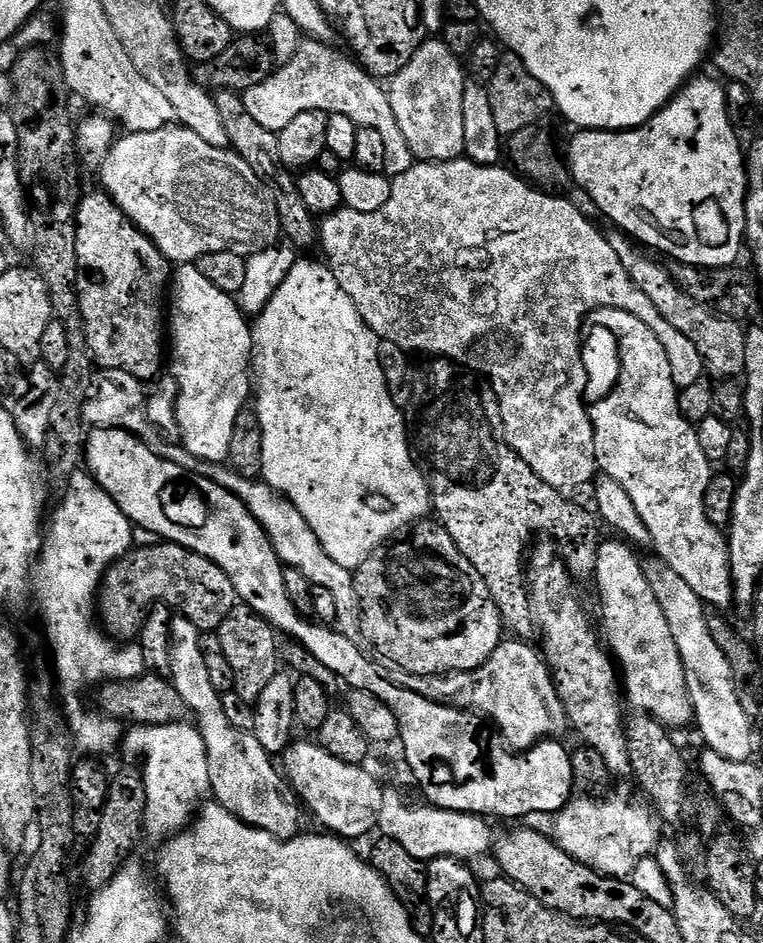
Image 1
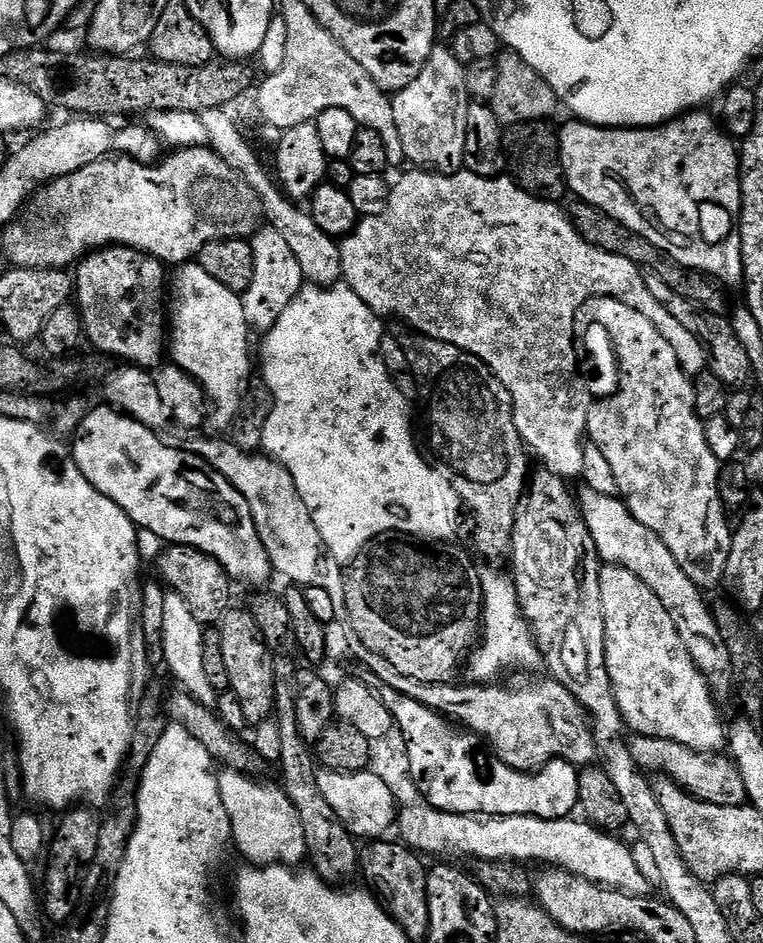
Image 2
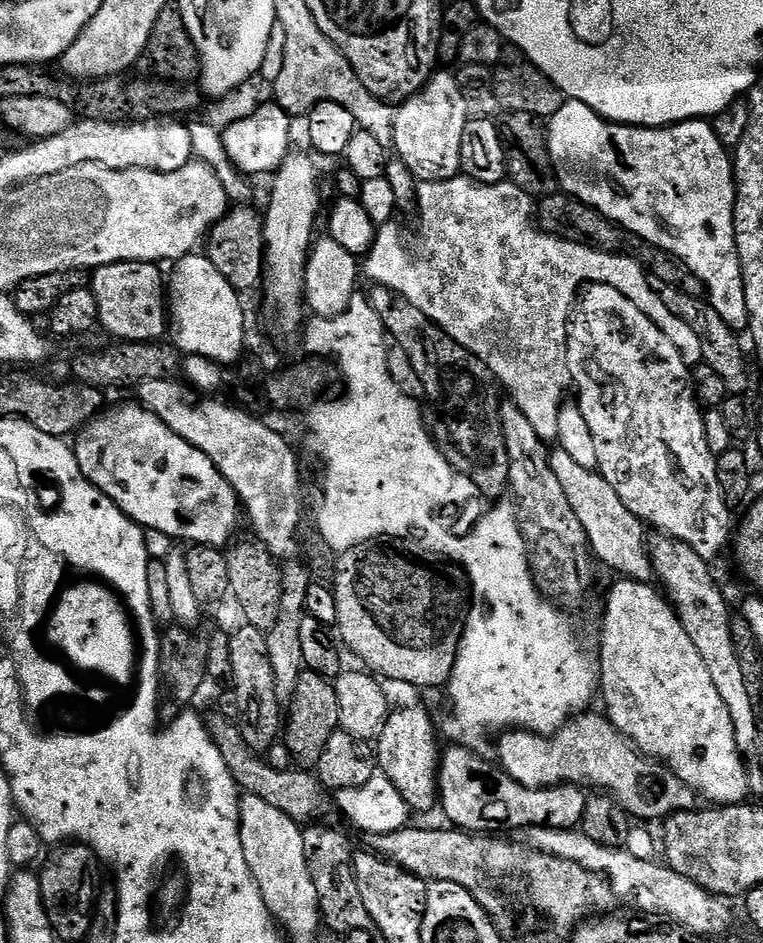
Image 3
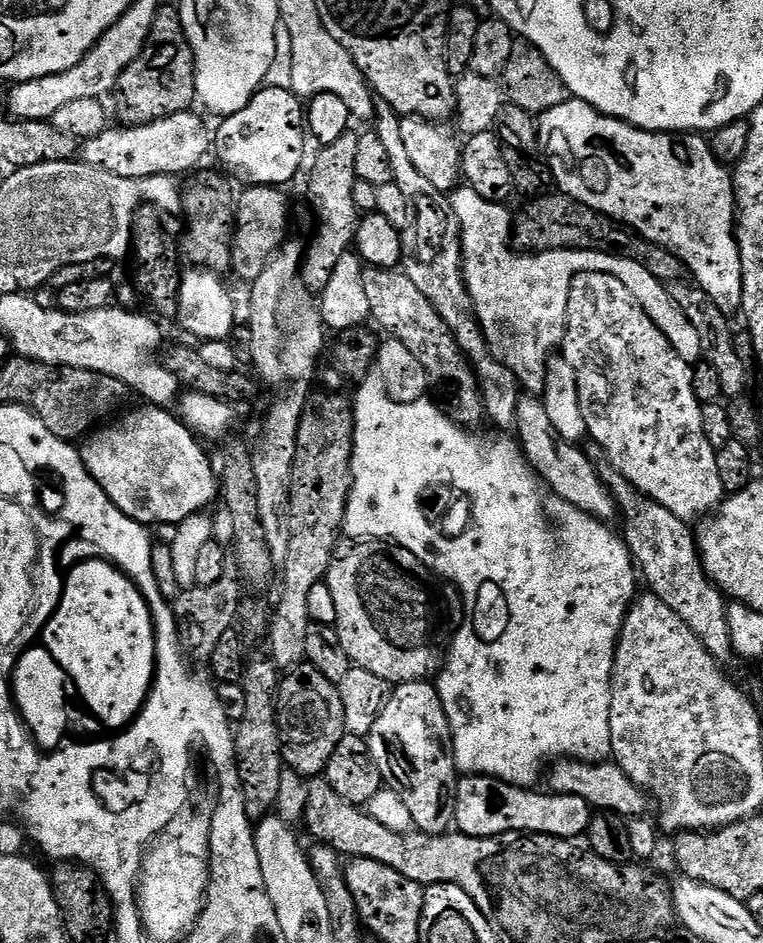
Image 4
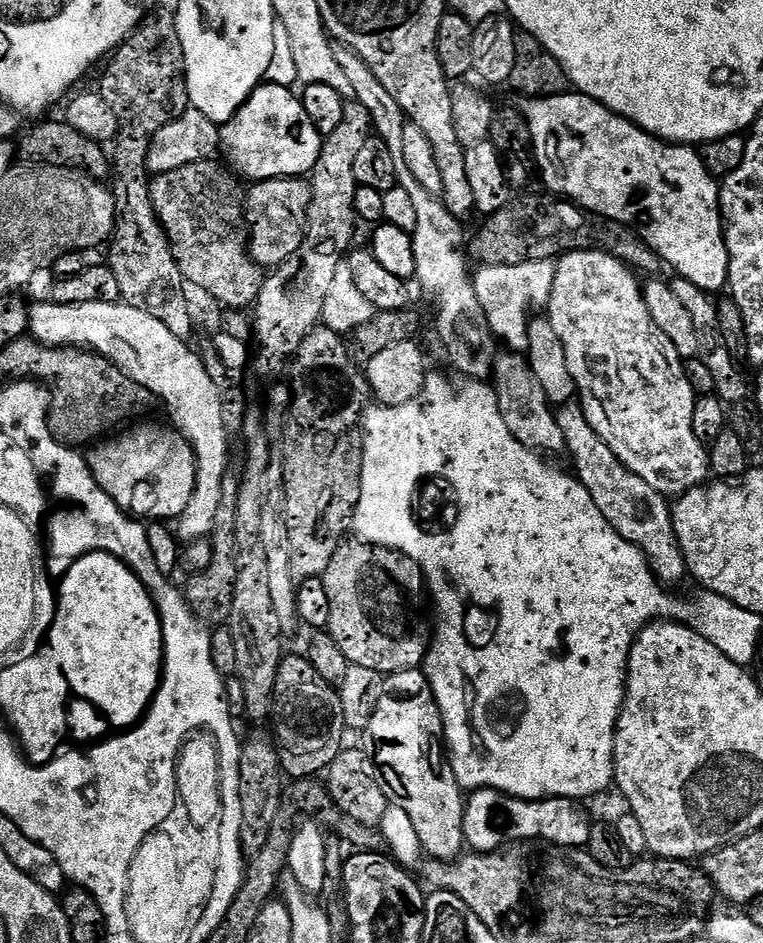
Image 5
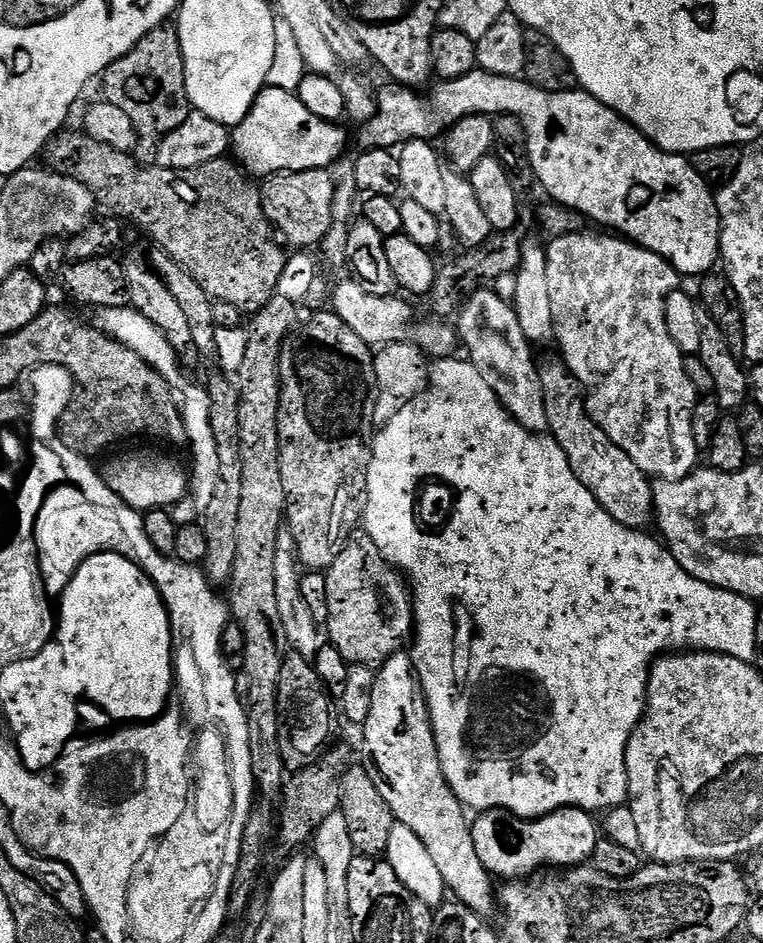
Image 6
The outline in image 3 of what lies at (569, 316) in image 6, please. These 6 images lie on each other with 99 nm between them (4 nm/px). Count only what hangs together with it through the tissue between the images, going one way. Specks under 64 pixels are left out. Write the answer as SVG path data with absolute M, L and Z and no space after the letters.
M589 284L579 293L571 323L568 325L568 371L572 373L574 388L580 391L578 403L582 410L582 418L586 418L586 426L590 426L590 435L594 438L594 450L598 453L596 468L600 475L606 478L606 482L610 482L610 486L614 486L618 498L622 498L622 502L626 502L628 509L644 521L645 525L652 527L653 524L657 533L682 542L703 560L715 561L715 556L727 544L729 547L730 537L734 532L734 520L732 524L732 516L728 513L731 512L730 505L725 502L724 491L718 482L716 457L706 444L702 408L696 403L690 383L690 365L684 361L682 354L678 354L678 346L674 346L674 342L670 342L670 338L666 338L666 334L662 334L662 330L658 330L658 326L654 326L654 322L650 322L650 318L646 318L646 314L642 314L642 310L634 306L634 302L630 302L630 298L626 298L626 294L614 290L614 286Z

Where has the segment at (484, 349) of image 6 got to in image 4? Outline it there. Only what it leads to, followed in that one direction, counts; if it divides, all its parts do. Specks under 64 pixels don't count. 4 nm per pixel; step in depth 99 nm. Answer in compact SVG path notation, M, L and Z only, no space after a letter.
M532 394L521 395L516 407L515 433L518 443L527 457L529 464L536 470L536 475L553 492L557 499L573 504L578 510L590 514L595 520L605 522L615 521L618 516L616 499L604 484L597 465L592 465L592 460L573 441L562 438L558 430L554 430L554 422L550 422L546 414L543 399Z

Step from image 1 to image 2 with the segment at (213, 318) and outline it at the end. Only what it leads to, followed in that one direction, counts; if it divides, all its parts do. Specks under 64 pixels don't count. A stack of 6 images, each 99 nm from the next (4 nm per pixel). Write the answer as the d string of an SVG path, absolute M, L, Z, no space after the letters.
M185 262L173 272L176 273L170 276L170 360L199 382L211 404L213 400L212 420L224 430L236 417L240 397L246 392L248 367L254 364L253 357L252 360L248 357L250 329L243 313L243 302L238 293L212 278L197 262Z

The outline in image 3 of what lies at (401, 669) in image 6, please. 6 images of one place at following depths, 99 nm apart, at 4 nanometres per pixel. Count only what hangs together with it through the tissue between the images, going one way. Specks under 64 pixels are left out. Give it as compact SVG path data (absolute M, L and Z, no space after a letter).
M400 708L389 711L388 721L374 751L378 768L383 775L394 782L396 789L404 796L409 809L424 812L438 804L438 773L442 759L442 748L436 745L436 728L432 716L424 708Z

